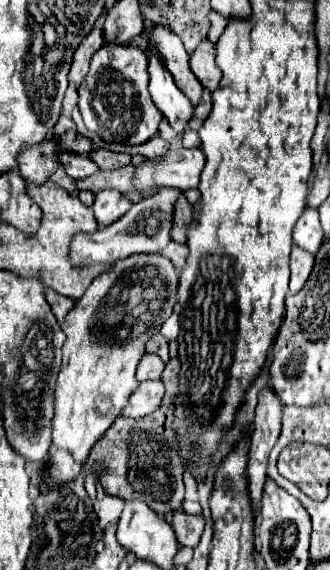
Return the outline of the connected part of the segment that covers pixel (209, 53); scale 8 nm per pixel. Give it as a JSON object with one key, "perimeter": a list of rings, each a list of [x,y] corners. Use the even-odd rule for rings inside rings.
{"perimeter":[[[205,40],[201,46],[197,46],[197,50],[191,54],[191,70],[197,76],[197,80],[203,84],[203,88],[207,88],[209,92],[217,90],[221,72],[217,70],[215,48],[211,46],[209,40]]]}

